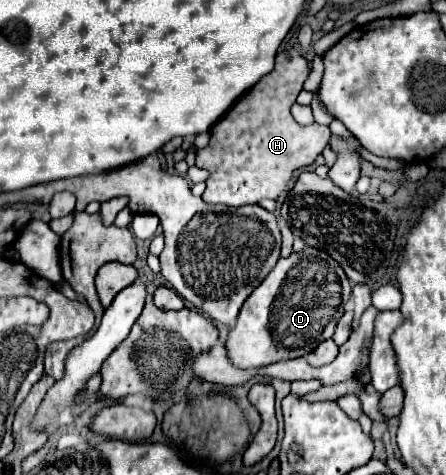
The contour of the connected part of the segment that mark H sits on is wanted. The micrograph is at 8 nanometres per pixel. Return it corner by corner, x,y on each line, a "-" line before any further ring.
283,50
275,58
275,68
263,76
235,106
211,128
209,146
197,150
195,166
211,172
203,200
207,204
243,206
261,198
277,200
291,180
293,170
311,166
329,142
329,126
301,126
291,116
291,106
303,90
309,62
297,50

